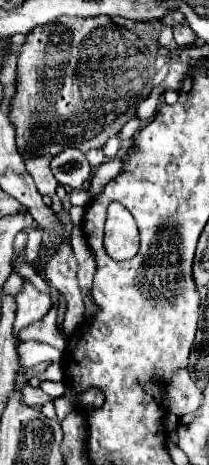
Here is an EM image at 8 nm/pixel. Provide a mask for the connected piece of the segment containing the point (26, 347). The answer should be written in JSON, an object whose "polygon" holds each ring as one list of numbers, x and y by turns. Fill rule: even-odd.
{"polygon":[[27,340,27,342,21,342,17,346,17,354,19,354,19,364,23,368,33,368,41,362,57,362,61,364,63,360,63,352,49,346,49,344,43,344,43,342,33,342,33,340]]}

